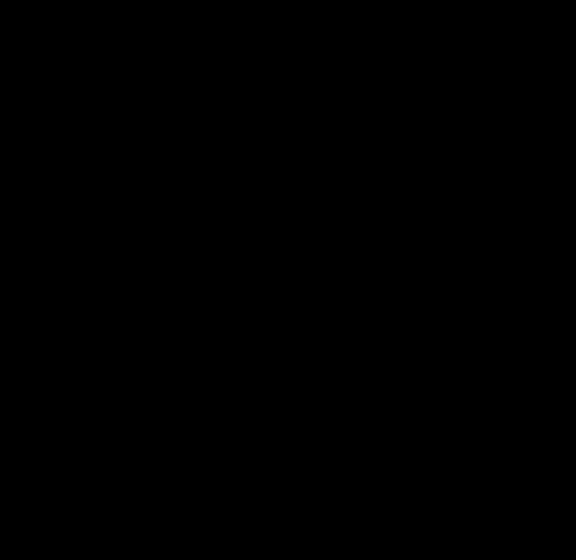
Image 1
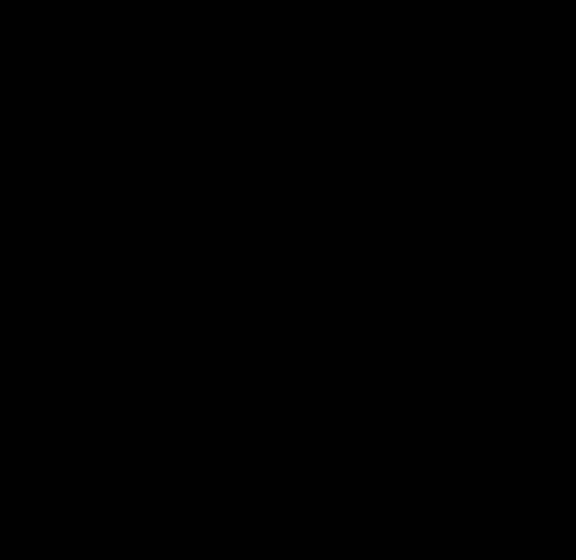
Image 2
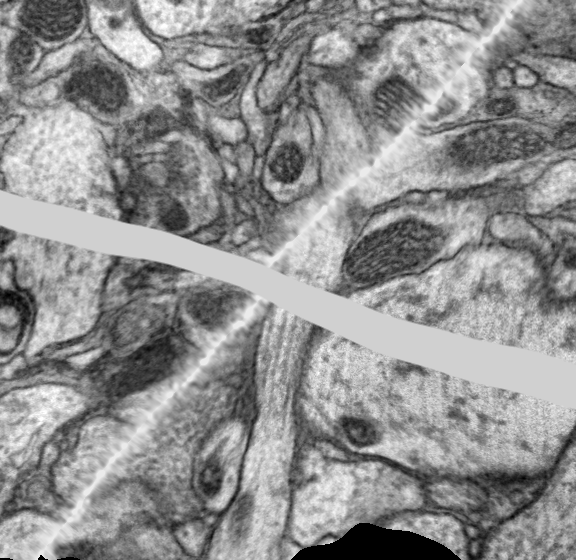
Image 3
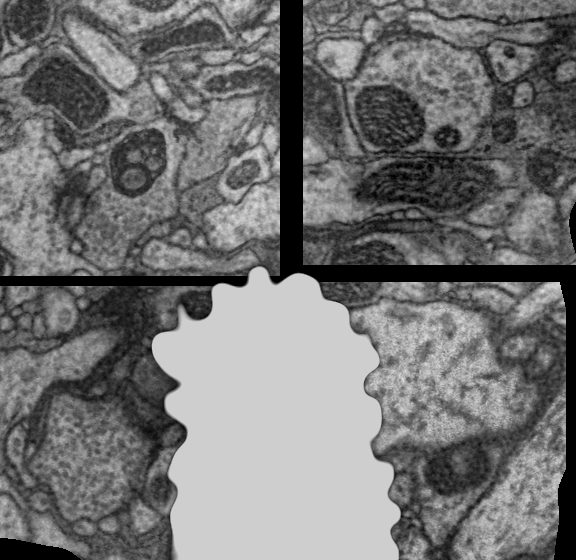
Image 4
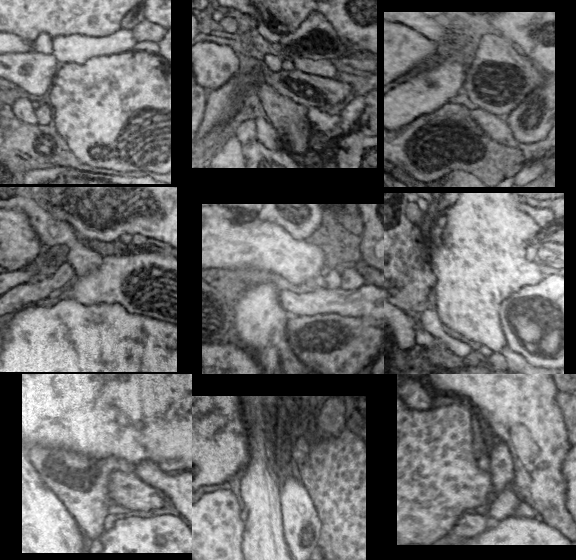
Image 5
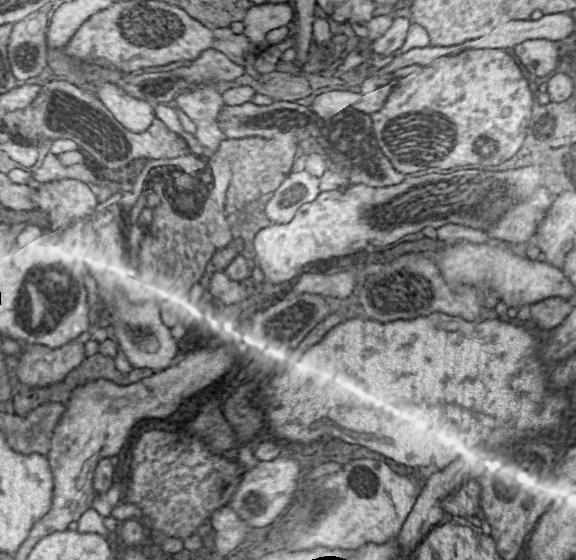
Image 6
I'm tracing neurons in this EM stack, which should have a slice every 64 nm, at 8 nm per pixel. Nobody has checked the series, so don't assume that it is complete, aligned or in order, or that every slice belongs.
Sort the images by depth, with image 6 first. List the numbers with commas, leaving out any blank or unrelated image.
6, 4, 5, 3

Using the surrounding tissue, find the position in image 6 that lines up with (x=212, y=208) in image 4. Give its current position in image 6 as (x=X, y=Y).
(x=264, y=231)

